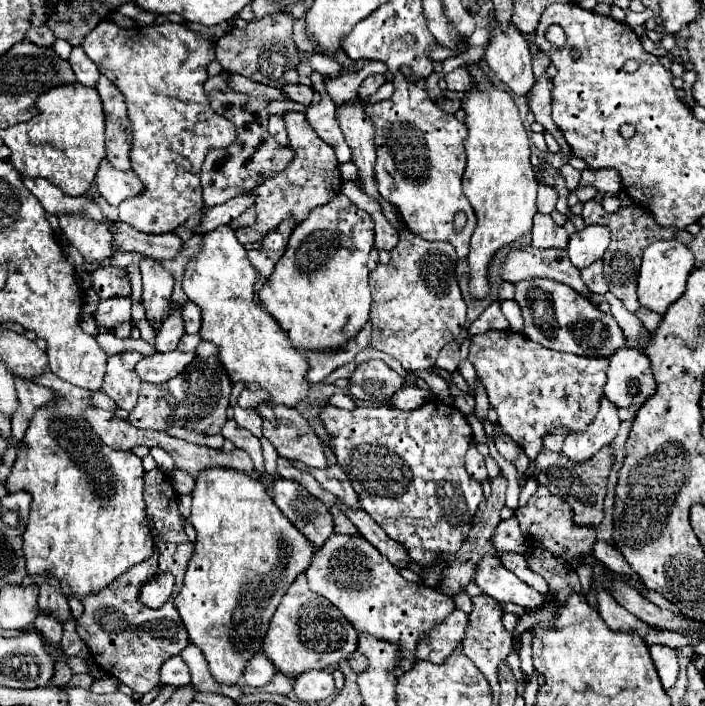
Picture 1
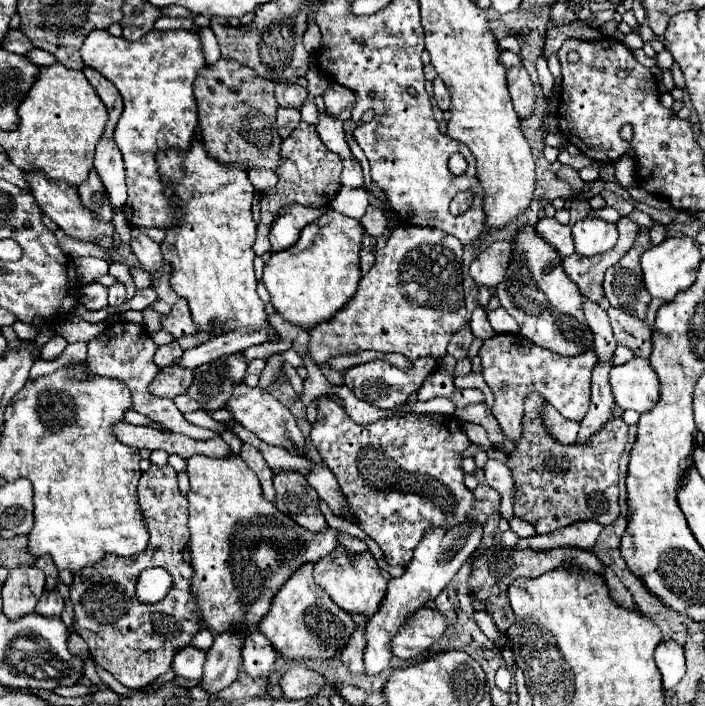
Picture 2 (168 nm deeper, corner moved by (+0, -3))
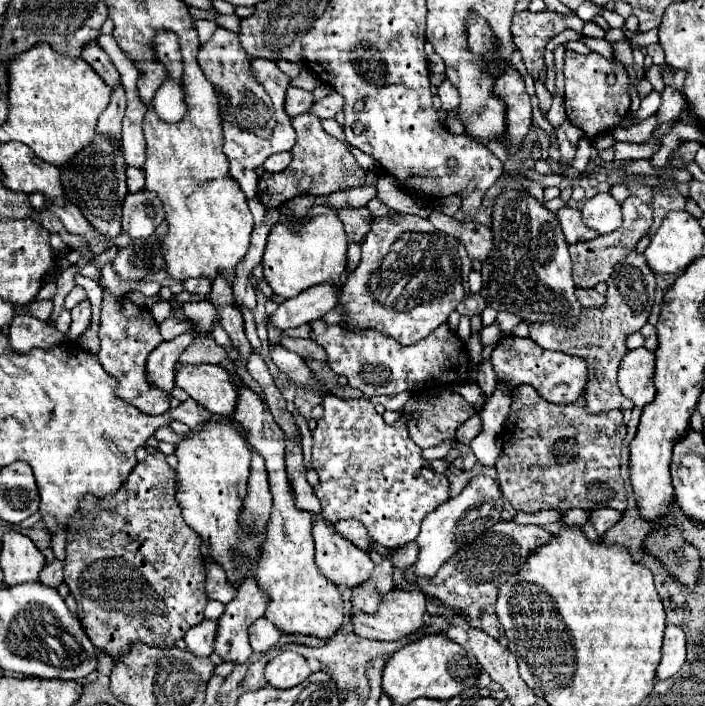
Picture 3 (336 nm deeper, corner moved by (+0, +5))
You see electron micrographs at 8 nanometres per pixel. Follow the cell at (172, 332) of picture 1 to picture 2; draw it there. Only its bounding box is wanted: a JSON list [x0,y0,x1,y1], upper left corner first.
[154,340,182,368]

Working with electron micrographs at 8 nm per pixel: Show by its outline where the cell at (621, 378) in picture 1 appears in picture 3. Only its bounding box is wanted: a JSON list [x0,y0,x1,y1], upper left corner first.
[618,348,654,408]

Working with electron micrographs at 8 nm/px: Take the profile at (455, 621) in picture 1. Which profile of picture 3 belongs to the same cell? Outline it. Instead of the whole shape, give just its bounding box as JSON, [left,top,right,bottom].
[350,590,426,640]

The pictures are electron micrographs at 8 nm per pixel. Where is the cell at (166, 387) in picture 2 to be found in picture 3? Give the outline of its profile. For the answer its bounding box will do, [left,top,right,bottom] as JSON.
[180,334,226,364]

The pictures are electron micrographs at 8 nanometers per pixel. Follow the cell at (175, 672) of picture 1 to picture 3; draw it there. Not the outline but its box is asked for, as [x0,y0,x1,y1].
[184,620,216,656]

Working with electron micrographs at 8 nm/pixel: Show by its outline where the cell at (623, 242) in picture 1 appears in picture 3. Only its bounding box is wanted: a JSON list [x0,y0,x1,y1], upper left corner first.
[530,250,656,414]

